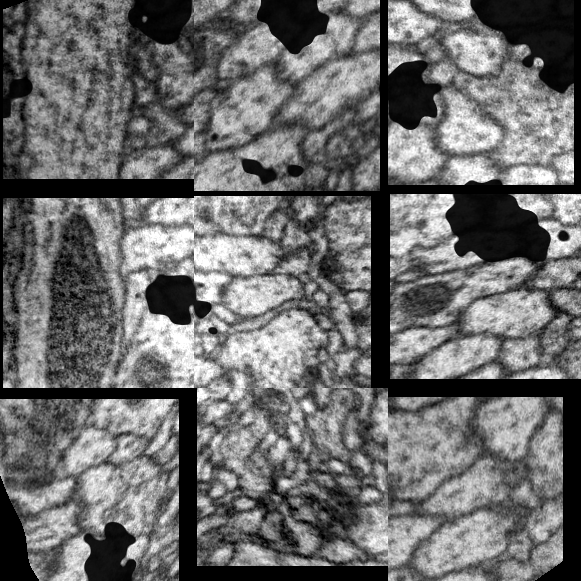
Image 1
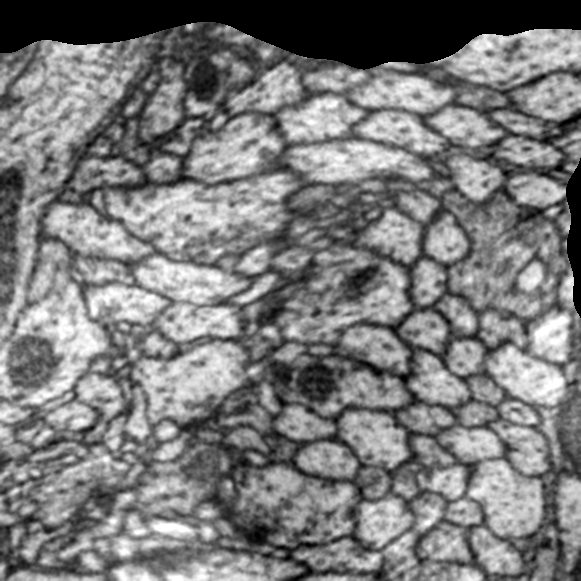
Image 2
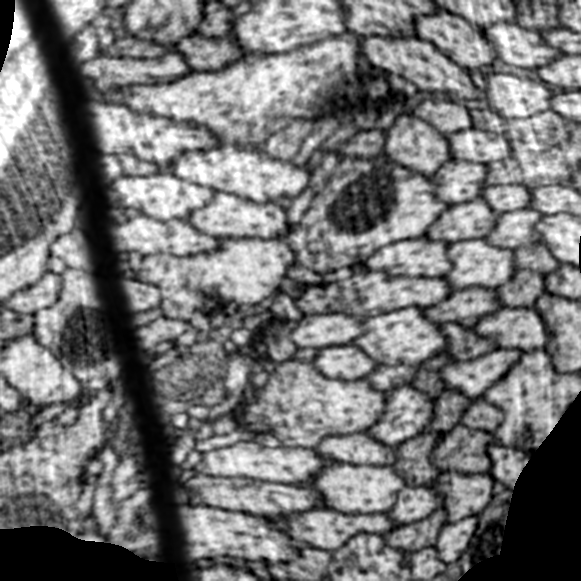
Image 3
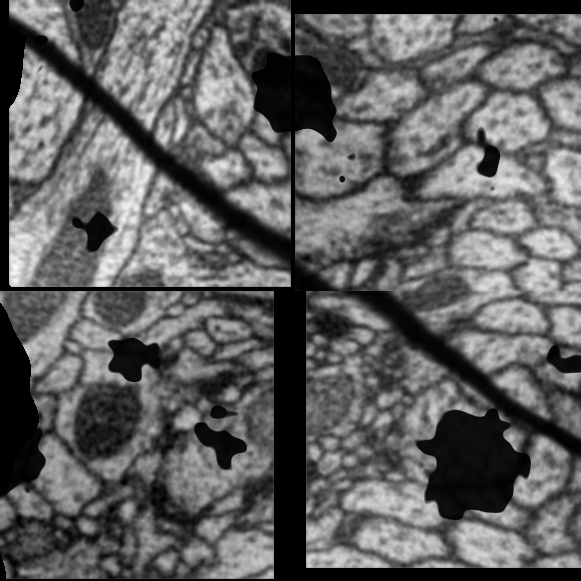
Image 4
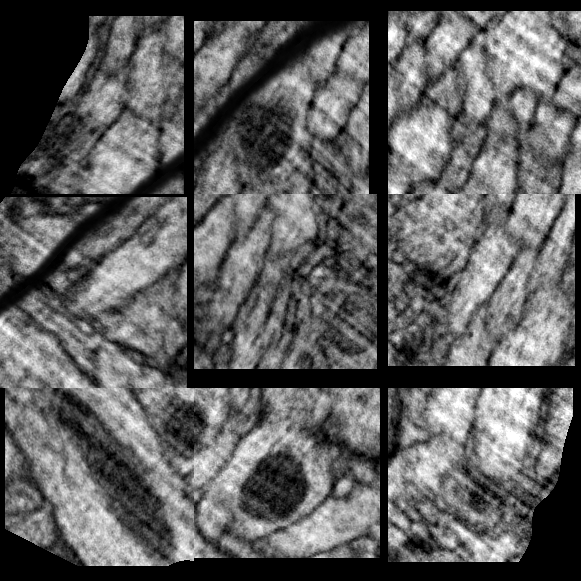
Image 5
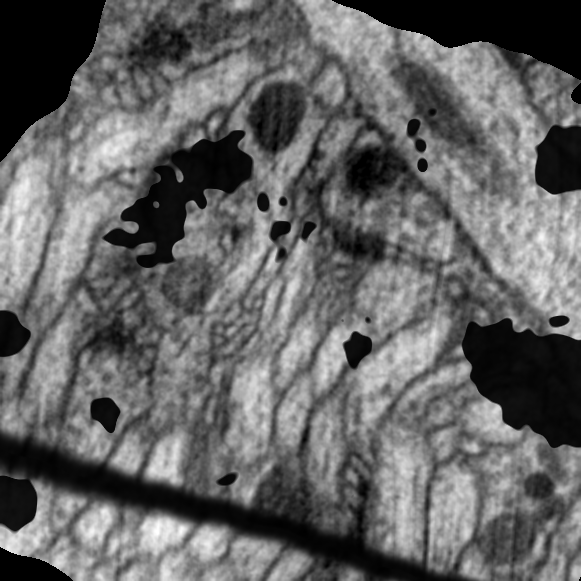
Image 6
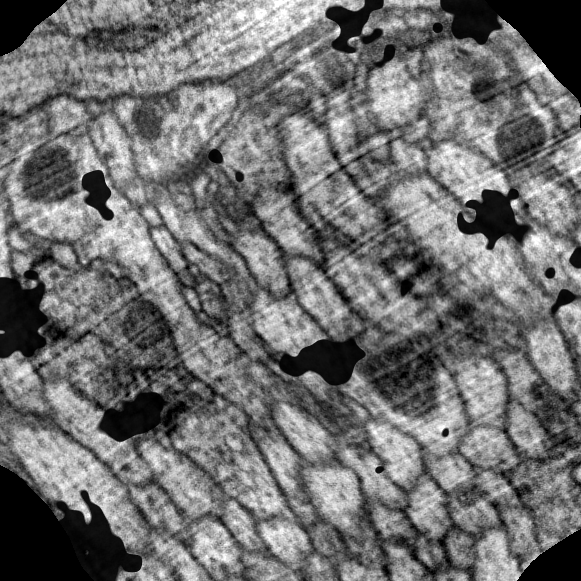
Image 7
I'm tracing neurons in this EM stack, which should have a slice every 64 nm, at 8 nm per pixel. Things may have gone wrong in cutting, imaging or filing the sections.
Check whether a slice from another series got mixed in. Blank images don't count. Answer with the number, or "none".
none

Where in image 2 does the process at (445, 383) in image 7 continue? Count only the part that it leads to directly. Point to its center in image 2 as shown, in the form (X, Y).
(348, 289)

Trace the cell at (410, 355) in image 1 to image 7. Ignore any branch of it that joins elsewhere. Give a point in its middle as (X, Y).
(307, 436)

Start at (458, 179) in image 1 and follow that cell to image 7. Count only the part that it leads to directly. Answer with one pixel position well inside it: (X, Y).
(485, 446)

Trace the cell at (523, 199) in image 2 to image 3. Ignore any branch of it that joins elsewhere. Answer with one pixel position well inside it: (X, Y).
(580, 107)

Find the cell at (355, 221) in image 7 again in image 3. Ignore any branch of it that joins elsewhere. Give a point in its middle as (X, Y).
(108, 129)

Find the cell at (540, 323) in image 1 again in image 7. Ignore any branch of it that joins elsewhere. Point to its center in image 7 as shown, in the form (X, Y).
(336, 498)

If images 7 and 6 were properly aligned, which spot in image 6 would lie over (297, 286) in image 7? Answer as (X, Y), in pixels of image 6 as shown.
(287, 399)

